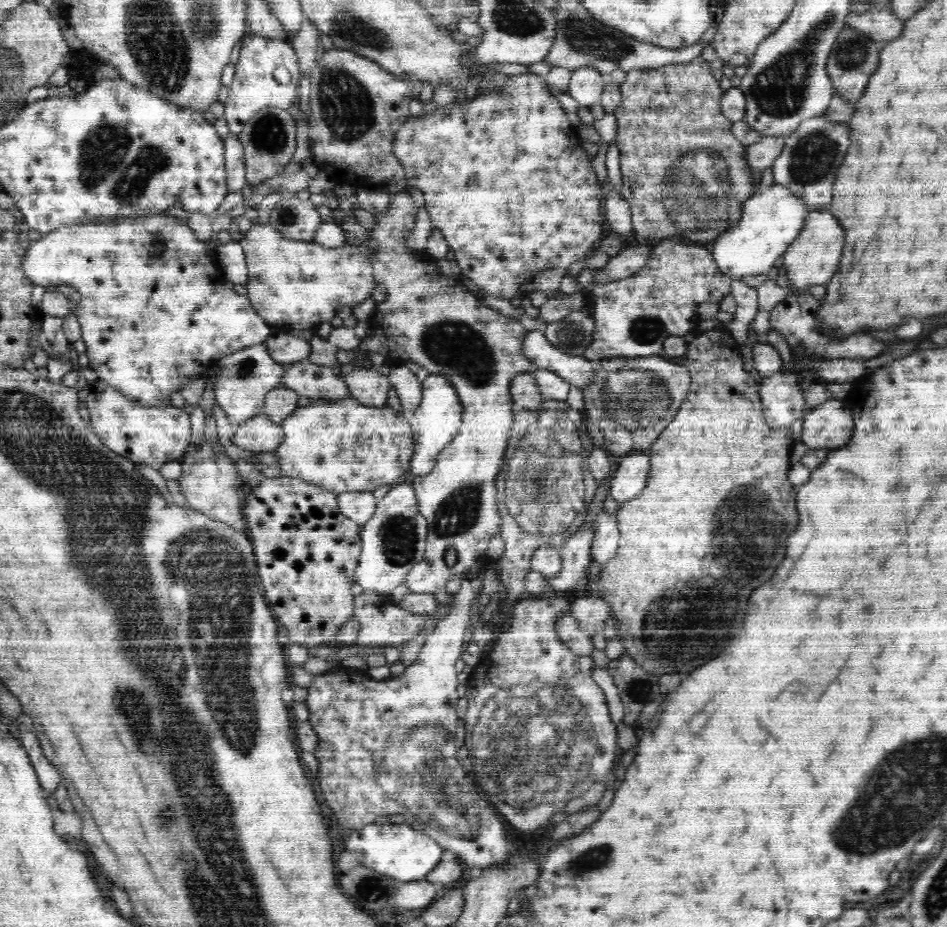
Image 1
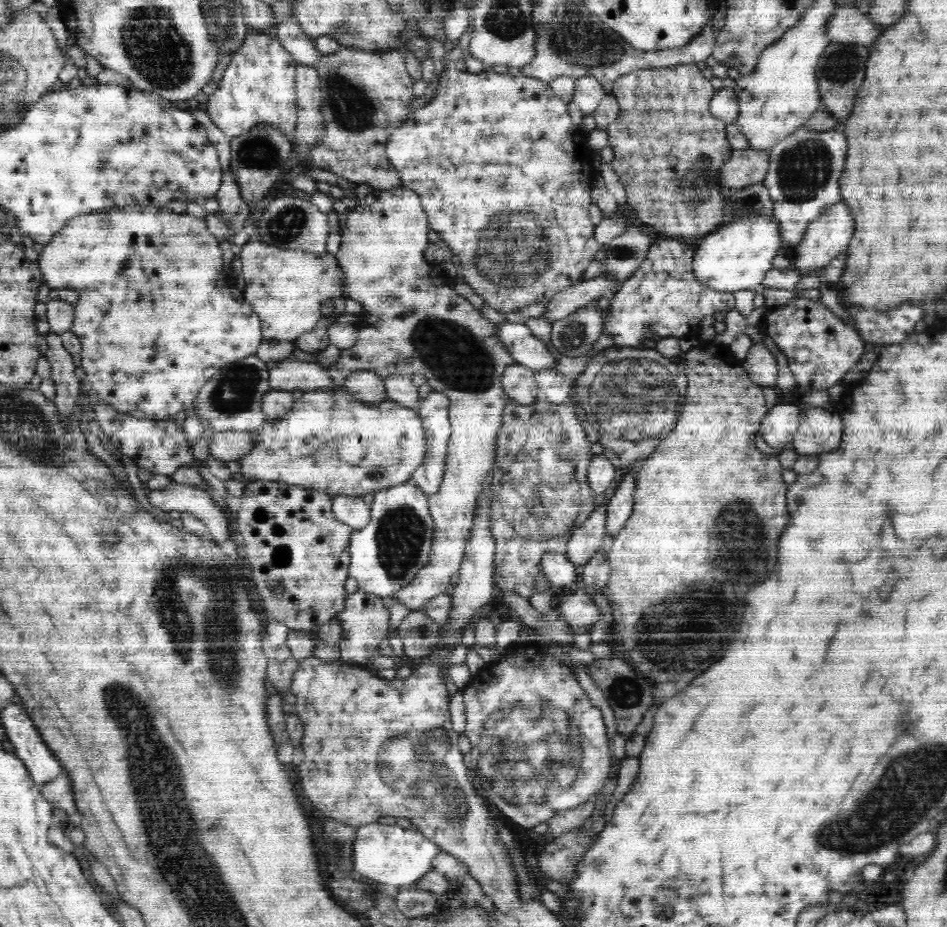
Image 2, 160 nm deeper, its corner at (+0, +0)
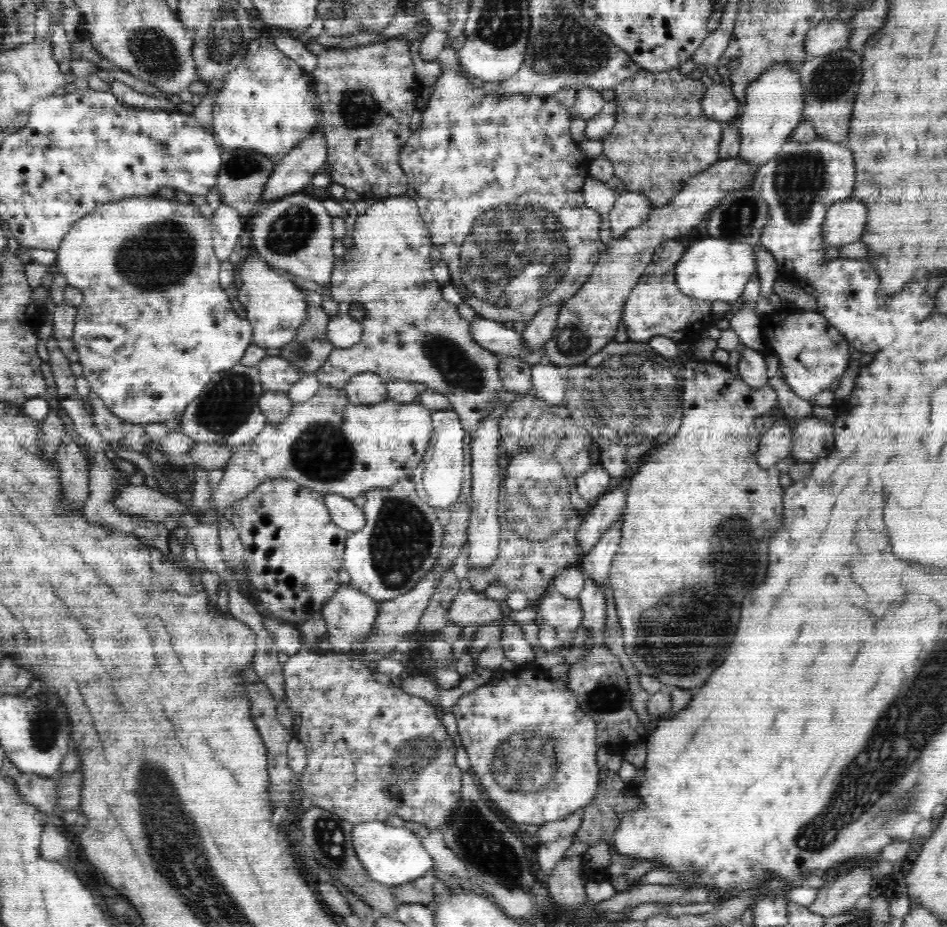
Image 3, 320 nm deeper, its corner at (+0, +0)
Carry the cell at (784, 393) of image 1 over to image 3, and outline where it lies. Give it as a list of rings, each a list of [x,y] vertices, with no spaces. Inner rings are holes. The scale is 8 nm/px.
[[[784,418],[777,419],[766,432],[760,434],[757,461],[762,468],[774,471],[774,465],[790,456],[793,426]]]

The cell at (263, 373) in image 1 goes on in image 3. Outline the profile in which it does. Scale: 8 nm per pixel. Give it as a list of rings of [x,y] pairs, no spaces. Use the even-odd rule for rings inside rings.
[[[238,363],[225,371],[216,372],[202,394],[187,404],[177,420],[177,427],[181,434],[195,440],[196,443],[228,444],[237,450],[244,444],[250,444],[268,424],[258,404],[264,391],[256,365],[242,366]]]

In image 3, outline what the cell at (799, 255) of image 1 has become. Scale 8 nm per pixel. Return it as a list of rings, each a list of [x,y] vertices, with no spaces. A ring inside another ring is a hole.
[[[854,198],[834,204],[822,224],[822,242],[827,247],[842,247],[858,242],[866,228],[866,206]]]

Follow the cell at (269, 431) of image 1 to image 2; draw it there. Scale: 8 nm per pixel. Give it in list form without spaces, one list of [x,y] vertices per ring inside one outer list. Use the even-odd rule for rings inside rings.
[[[230,430],[213,433],[208,444],[208,452],[212,458],[218,458],[218,460],[238,460],[256,447],[256,438],[257,431],[236,432]]]

